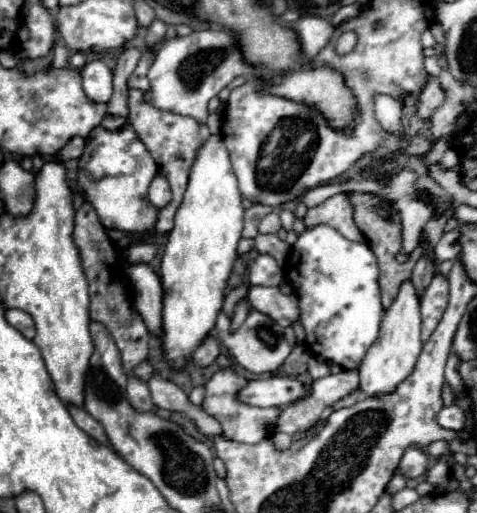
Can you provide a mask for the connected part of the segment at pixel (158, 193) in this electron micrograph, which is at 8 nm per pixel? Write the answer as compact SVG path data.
M157 175L157 177L151 181L147 199L149 199L151 205L157 207L157 209L163 209L163 207L171 201L171 189L169 189L169 183L165 181L165 177Z

